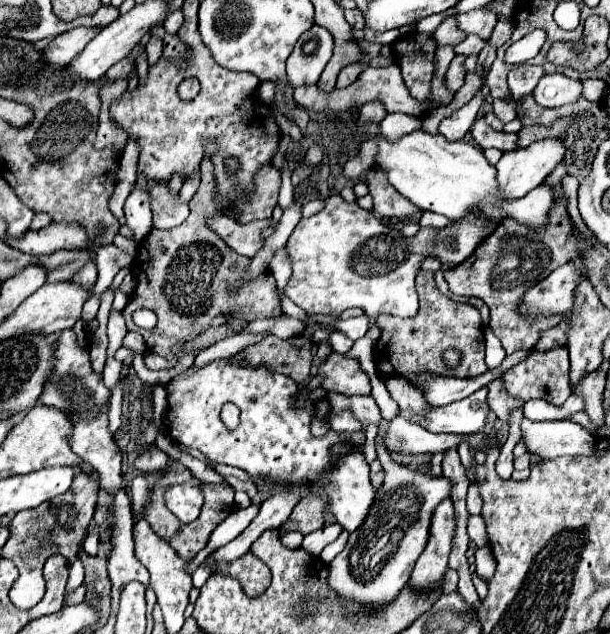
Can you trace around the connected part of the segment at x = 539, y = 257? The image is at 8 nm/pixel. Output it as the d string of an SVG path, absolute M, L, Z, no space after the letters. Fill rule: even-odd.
M561 163L553 169L553 173L549 173L549 179L545 181L545 185L553 189L555 205L553 211L549 211L549 223L545 225L543 231L525 229L523 233L521 223L513 223L513 219L503 219L497 225L497 229L485 241L479 243L475 253L469 259L465 259L465 263L445 271L445 279L449 283L451 293L465 297L479 297L491 309L489 327L499 337L507 353L535 347L541 331L555 327L563 319L563 315L551 315L551 317L541 317L535 323L529 323L519 317L517 305L525 291L529 291L533 285L543 281L557 267L579 257L579 237L573 231L567 213L567 199L563 195L561 185L562 179L567 175L567 168Z

